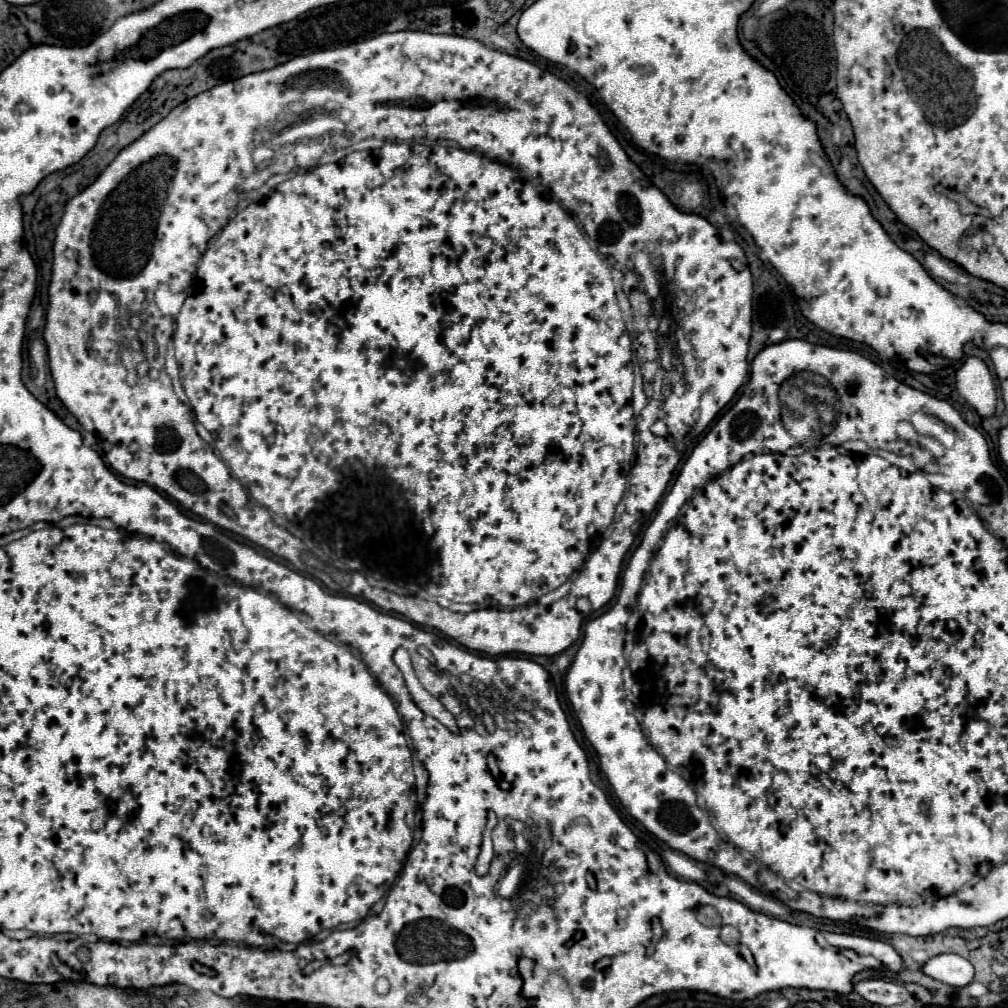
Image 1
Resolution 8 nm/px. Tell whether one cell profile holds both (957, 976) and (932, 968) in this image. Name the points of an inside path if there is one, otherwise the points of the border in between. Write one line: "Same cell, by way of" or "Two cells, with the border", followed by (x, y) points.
Same cell, by way of (945, 973)

